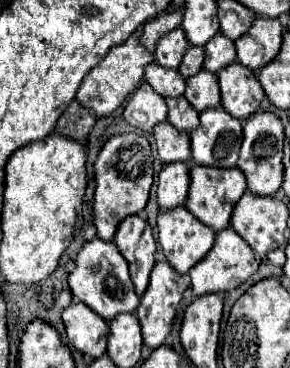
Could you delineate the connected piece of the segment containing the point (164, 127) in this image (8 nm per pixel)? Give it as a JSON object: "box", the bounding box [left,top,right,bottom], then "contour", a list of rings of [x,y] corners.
{"box":[153,121,191,163],"contour":[[[163,121],[153,127],[153,137],[155,137],[155,145],[163,163],[191,161],[189,133],[177,131],[169,121]]]}

